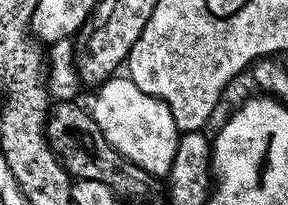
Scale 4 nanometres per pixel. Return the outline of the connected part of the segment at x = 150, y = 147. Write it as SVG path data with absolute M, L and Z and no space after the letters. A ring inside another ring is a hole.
M121 74L104 81L97 89L91 111L99 130L103 130L103 138L107 138L119 154L131 158L131 162L149 173L150 177L168 177L179 139L175 118L171 118L169 107L159 98L139 90L133 80Z

